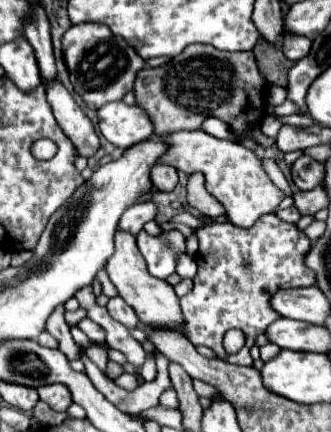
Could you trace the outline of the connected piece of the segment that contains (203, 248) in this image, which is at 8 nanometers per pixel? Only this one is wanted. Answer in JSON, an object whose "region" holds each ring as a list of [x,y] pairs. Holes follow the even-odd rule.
{"region":[[[275,213],[259,217],[259,221],[249,229],[235,227],[229,221],[213,223],[197,229],[197,239],[199,251],[195,261],[199,271],[193,279],[195,287],[181,297],[185,333],[189,341],[213,349],[229,363],[251,365],[249,349],[255,345],[255,337],[265,333],[273,321],[281,319],[281,315],[271,307],[271,295],[279,289],[315,285],[315,271],[303,263],[307,251],[311,251],[311,241],[295,223],[285,223]],[[233,327],[245,333],[245,345],[239,353],[227,357],[223,335]]]}

